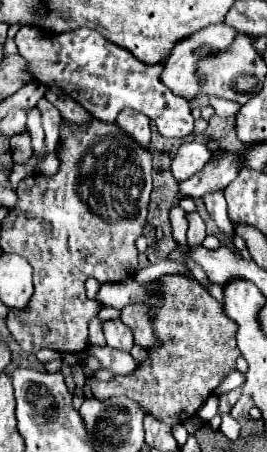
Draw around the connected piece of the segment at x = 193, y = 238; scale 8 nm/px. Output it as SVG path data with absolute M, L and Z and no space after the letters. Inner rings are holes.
M192 211L192 213L186 213L186 219L188 219L188 245L200 245L206 237L206 227L204 227L204 221L200 219L198 211Z

